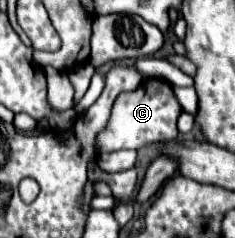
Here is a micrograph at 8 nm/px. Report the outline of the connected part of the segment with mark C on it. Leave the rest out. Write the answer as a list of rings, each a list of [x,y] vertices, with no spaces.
[[[144,79],[138,89],[124,91],[116,97],[108,125],[96,135],[98,155],[112,153],[118,149],[138,149],[146,143],[170,141],[178,137],[176,119],[182,113],[182,107],[172,91],[172,85],[166,79]]]

